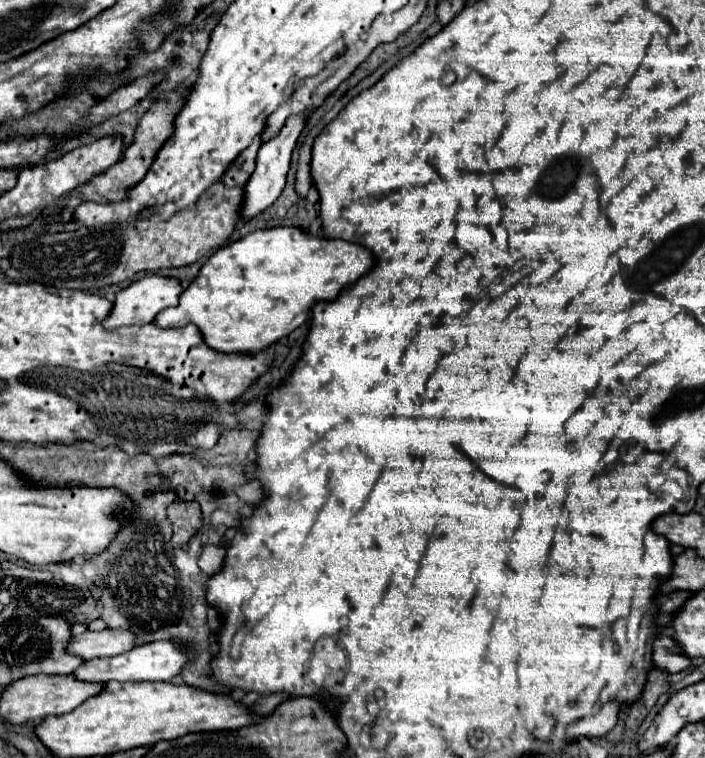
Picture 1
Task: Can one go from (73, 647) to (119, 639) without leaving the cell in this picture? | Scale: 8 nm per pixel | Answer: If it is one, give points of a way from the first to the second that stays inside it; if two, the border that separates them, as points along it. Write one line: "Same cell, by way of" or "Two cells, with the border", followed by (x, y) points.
Same cell, by way of (101, 649)

